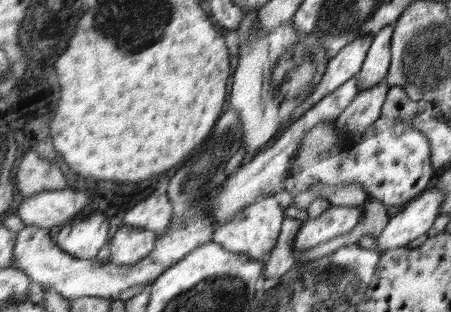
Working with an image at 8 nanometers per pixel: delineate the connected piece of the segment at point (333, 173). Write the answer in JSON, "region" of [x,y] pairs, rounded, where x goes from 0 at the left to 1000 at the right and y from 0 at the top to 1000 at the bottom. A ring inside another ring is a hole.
{"region":[[[743,385],[716,388],[685,417],[672,442],[667,487],[659,500],[659,526],[650,532],[650,558],[634,577],[632,606],[652,631],[687,599],[705,599],[703,590],[725,590],[725,596],[761,590],[765,596],[774,583],[789,583],[807,603],[814,638],[829,635],[856,663],[885,663],[885,654],[898,654],[920,628],[929,631],[929,622],[951,596],[951,583],[960,571],[960,542],[960,497],[947,439],[927,413],[916,413],[911,391],[880,388],[874,404],[845,410],[845,417],[836,417],[827,397],[823,410],[814,407],[798,429],[794,452],[780,455],[778,442],[754,429]]]}

